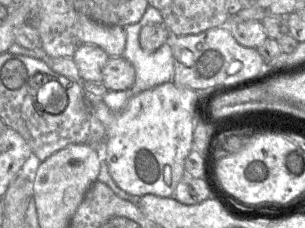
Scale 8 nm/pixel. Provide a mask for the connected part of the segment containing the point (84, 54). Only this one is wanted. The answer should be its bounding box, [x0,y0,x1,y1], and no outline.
[72,44,110,82]

